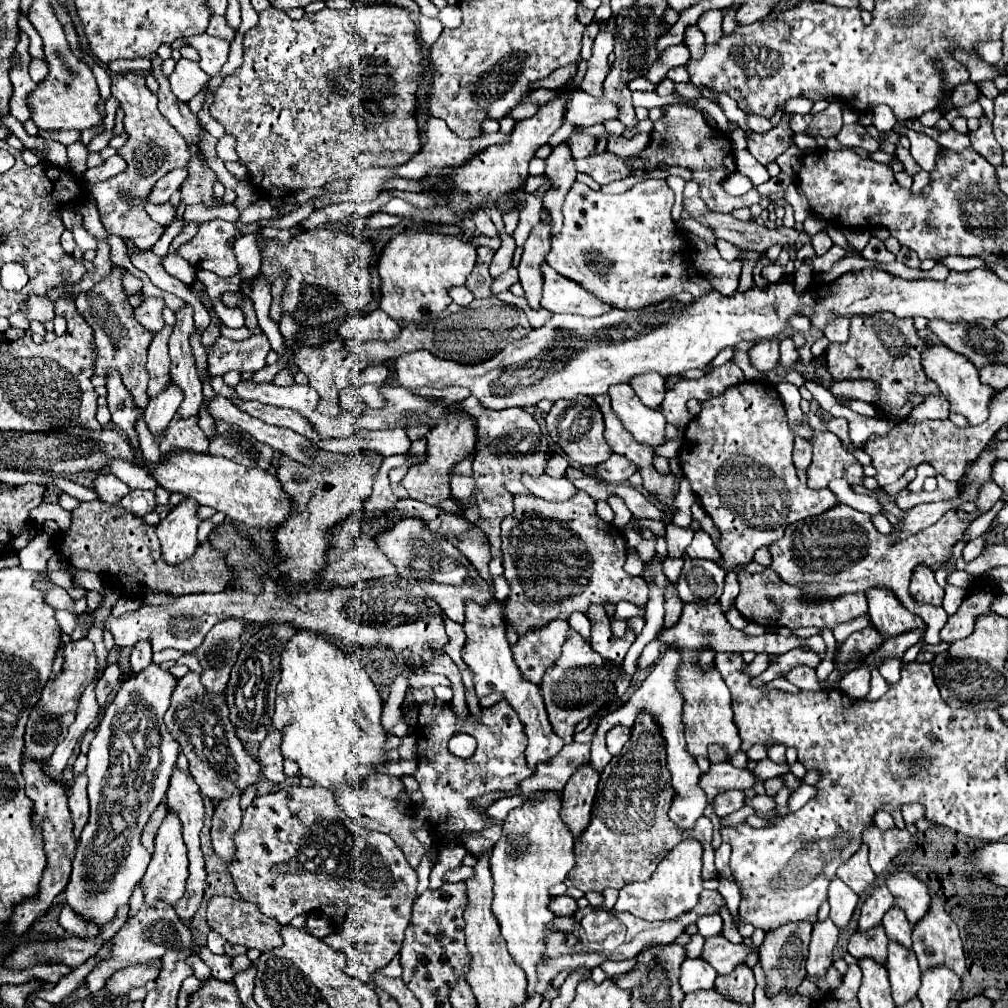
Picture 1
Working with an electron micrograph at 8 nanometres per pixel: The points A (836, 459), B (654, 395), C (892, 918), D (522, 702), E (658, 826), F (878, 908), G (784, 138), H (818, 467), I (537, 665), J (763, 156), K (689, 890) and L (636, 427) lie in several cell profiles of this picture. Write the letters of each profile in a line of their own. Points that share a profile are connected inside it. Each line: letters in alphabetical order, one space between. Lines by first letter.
A H
B
C
D
E
F
G J
I
K
L

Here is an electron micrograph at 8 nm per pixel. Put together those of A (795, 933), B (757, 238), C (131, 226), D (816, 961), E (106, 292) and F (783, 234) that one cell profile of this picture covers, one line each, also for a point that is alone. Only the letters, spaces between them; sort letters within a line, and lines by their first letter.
A
B F
C
D
E

